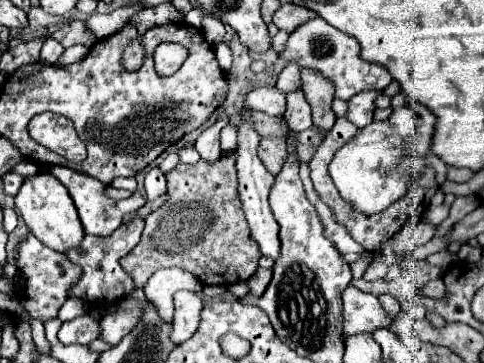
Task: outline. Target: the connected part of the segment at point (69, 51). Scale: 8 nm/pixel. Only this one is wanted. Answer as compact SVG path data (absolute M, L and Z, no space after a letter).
M76 44L76 46L70 46L70 48L66 48L66 50L64 50L64 54L60 56L60 60L58 60L58 66L74 64L74 62L82 60L86 54L88 54L88 48L86 48L86 46L80 46L80 44Z

